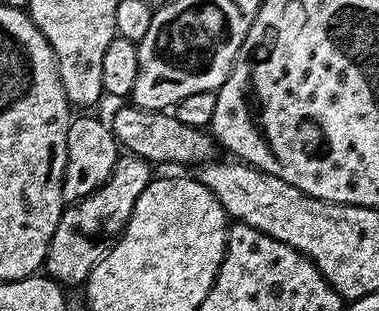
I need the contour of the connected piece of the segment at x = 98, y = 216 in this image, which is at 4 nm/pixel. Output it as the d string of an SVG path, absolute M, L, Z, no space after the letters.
M117 156L114 171L110 171L110 179L106 179L102 187L81 201L65 204L58 219L58 227L54 227L54 239L50 239L50 247L46 251L43 272L52 280L60 282L61 286L83 286L92 273L92 268L112 250L117 237L128 226L134 203L138 203L138 195L142 195L142 191L146 191L154 179L152 169L153 166L142 157Z

